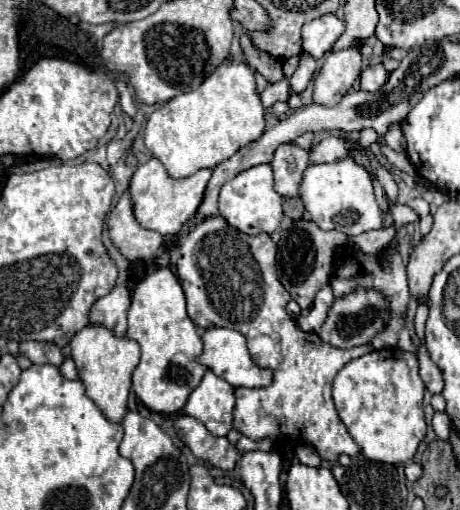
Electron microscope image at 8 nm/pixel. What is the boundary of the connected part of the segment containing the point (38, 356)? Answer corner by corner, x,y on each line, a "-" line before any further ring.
36,340
20,342
20,354
30,358
32,364
60,366
64,362
64,356
62,356
60,348
56,344
50,344
50,342
36,342

